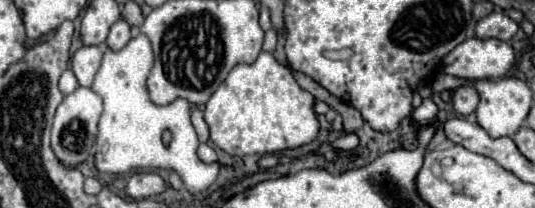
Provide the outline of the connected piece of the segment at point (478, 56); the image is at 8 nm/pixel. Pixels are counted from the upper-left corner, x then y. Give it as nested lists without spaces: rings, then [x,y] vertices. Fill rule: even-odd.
[[[467,38],[461,42],[445,60],[441,60],[441,70],[445,74],[465,78],[465,80],[485,80],[501,78],[509,72],[515,62],[515,52],[509,42],[489,38]]]

